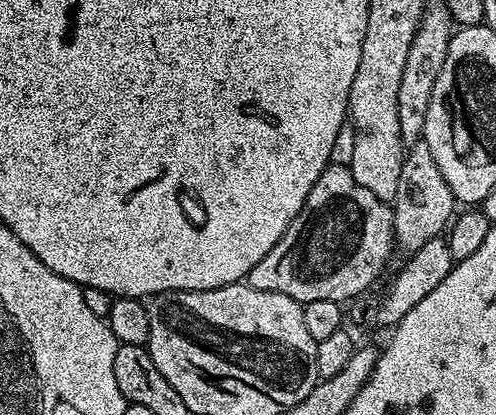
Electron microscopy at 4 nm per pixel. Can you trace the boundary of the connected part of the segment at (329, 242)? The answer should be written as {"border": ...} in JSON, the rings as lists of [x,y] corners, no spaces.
{"border":[[[329,164],[322,175],[318,175],[318,183],[310,187],[310,195],[306,195],[306,203],[302,211],[298,211],[294,223],[290,223],[282,239],[274,243],[262,263],[248,272],[246,281],[258,291],[281,293],[301,303],[314,299],[334,299],[348,303],[351,297],[366,292],[375,283],[380,272],[387,267],[395,245],[396,232],[391,204],[378,199],[374,191],[366,191],[366,187],[354,179],[349,166]]]}

